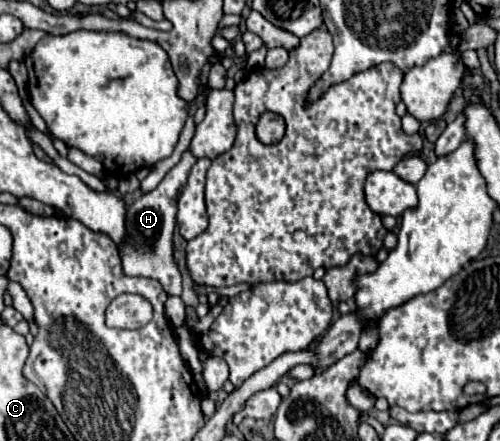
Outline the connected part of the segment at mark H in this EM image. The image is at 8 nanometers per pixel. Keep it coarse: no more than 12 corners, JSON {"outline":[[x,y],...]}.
{"outline":[[189,149],[125,213],[123,273],[181,295],[173,257],[177,197],[197,157]]}

